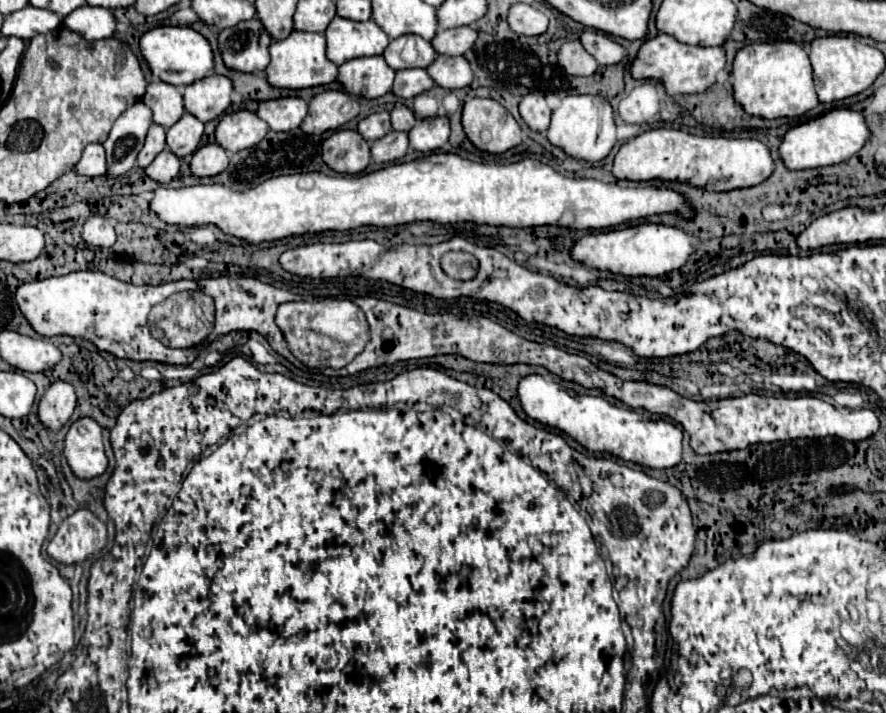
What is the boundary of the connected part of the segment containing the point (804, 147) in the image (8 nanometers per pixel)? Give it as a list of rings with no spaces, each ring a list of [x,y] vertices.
[[[830,110],[822,116],[808,120],[804,124],[798,124],[790,128],[778,146],[778,154],[786,168],[790,170],[806,170],[806,168],[820,168],[830,166],[848,160],[852,154],[856,154],[864,142],[870,138],[864,116],[854,110]]]

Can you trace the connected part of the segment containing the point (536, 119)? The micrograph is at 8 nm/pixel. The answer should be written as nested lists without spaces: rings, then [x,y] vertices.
[[[528,94],[520,102],[520,116],[534,132],[546,132],[550,126],[550,114],[546,100],[542,94]]]

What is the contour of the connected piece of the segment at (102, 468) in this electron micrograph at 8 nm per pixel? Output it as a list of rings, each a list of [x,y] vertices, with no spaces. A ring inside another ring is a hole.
[[[92,418],[76,420],[64,442],[64,456],[76,478],[90,480],[102,476],[108,468],[108,458],[102,442],[102,428]]]

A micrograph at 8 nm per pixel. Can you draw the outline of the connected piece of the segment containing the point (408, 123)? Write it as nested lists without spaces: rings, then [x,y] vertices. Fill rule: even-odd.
[[[396,104],[394,110],[390,112],[392,116],[392,130],[402,130],[402,132],[410,132],[410,128],[416,124],[416,116],[410,108],[406,108],[404,104]]]

